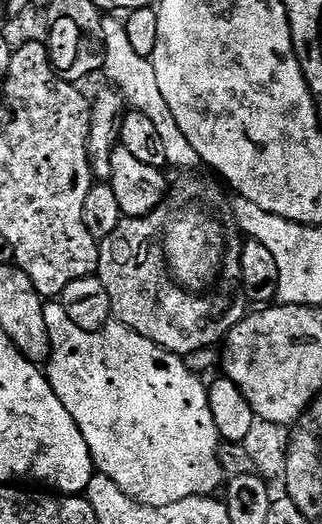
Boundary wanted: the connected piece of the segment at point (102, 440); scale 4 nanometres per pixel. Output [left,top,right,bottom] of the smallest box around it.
[43,302,225,507]

